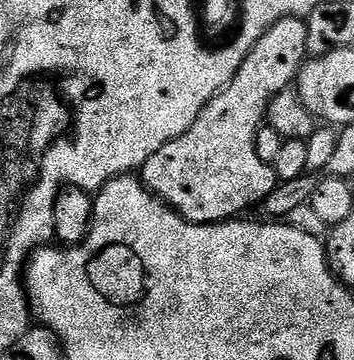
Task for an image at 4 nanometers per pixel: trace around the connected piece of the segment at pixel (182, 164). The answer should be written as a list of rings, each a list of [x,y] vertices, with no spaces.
[[[285,17],[274,23],[267,30],[265,37],[253,45],[249,57],[241,61],[241,69],[229,81],[229,85],[218,91],[205,105],[205,109],[193,121],[193,125],[181,137],[169,141],[147,164],[141,168],[144,187],[148,187],[156,197],[162,199],[168,207],[191,223],[222,223],[242,216],[250,207],[258,208],[264,199],[273,193],[277,185],[275,168],[272,164],[257,157],[257,133],[264,126],[267,117],[267,106],[277,93],[288,90],[298,80],[299,71],[303,68],[307,53],[307,24],[304,20]]]

